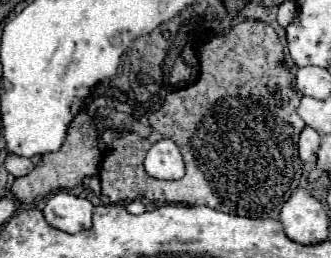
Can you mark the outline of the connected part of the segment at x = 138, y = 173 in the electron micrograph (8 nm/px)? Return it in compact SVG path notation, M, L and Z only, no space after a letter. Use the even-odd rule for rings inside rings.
M245 20L235 24L229 34L205 42L199 58L199 80L165 98L163 106L149 116L153 132L147 138L113 128L101 134L105 144L105 158L99 172L101 202L125 204L145 198L151 202L209 206L227 214L277 220L283 204L301 180L303 162L297 152L297 140L305 128L305 122L297 116L297 104L285 104L295 96L291 86L295 76L289 72L283 46L269 24ZM163 138L173 140L181 148L187 168L183 180L167 182L145 174L145 154L151 144Z

